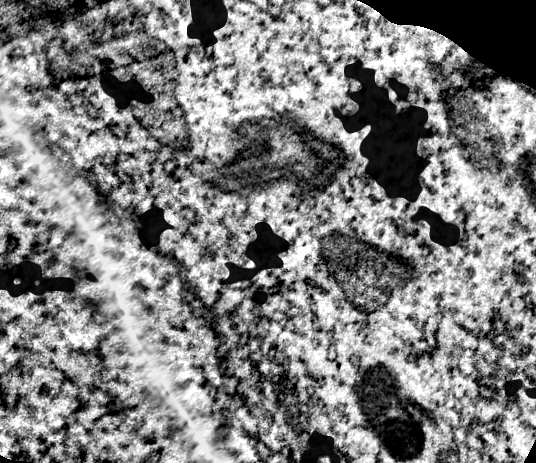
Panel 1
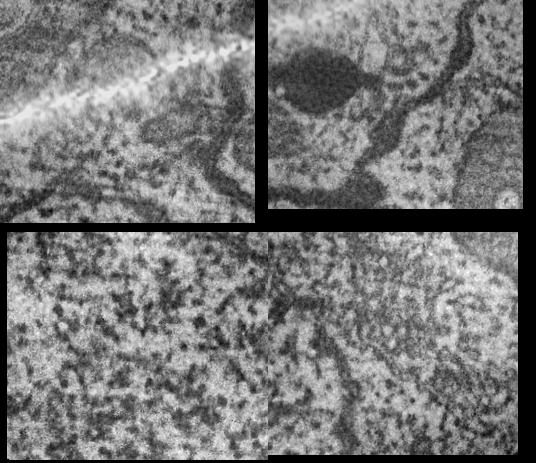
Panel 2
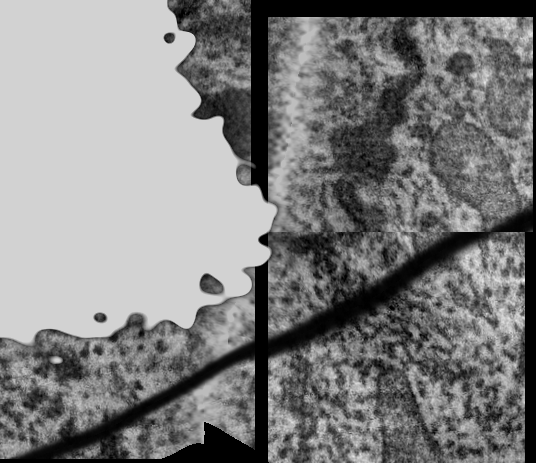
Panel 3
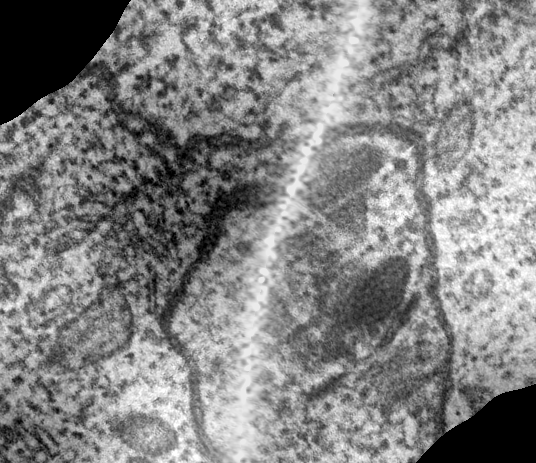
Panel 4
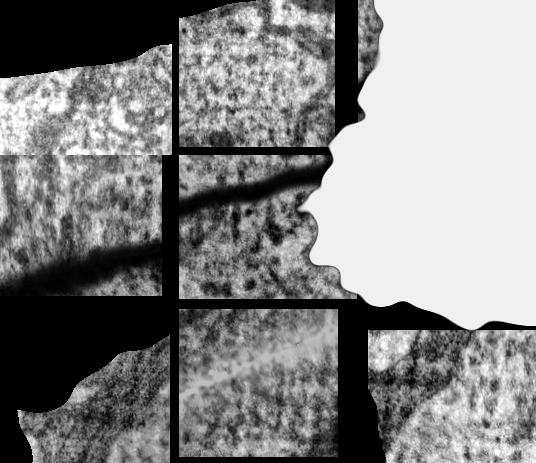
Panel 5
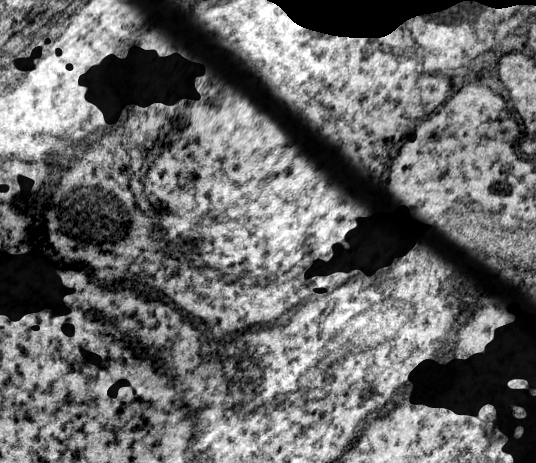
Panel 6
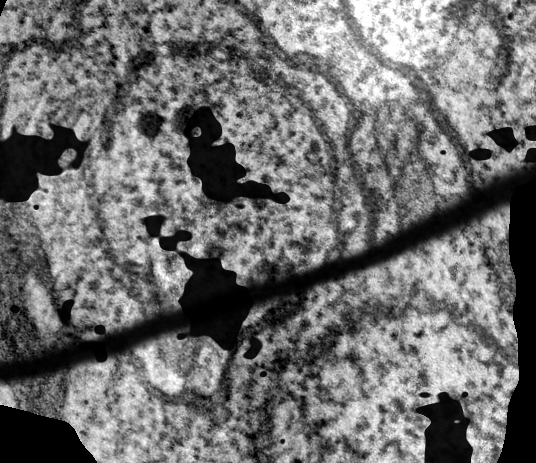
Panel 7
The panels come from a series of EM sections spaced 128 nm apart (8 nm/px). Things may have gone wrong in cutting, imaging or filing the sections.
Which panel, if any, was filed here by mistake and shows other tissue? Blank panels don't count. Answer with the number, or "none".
none

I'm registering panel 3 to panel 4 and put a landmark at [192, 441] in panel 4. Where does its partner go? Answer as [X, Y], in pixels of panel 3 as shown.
[438, 123]

